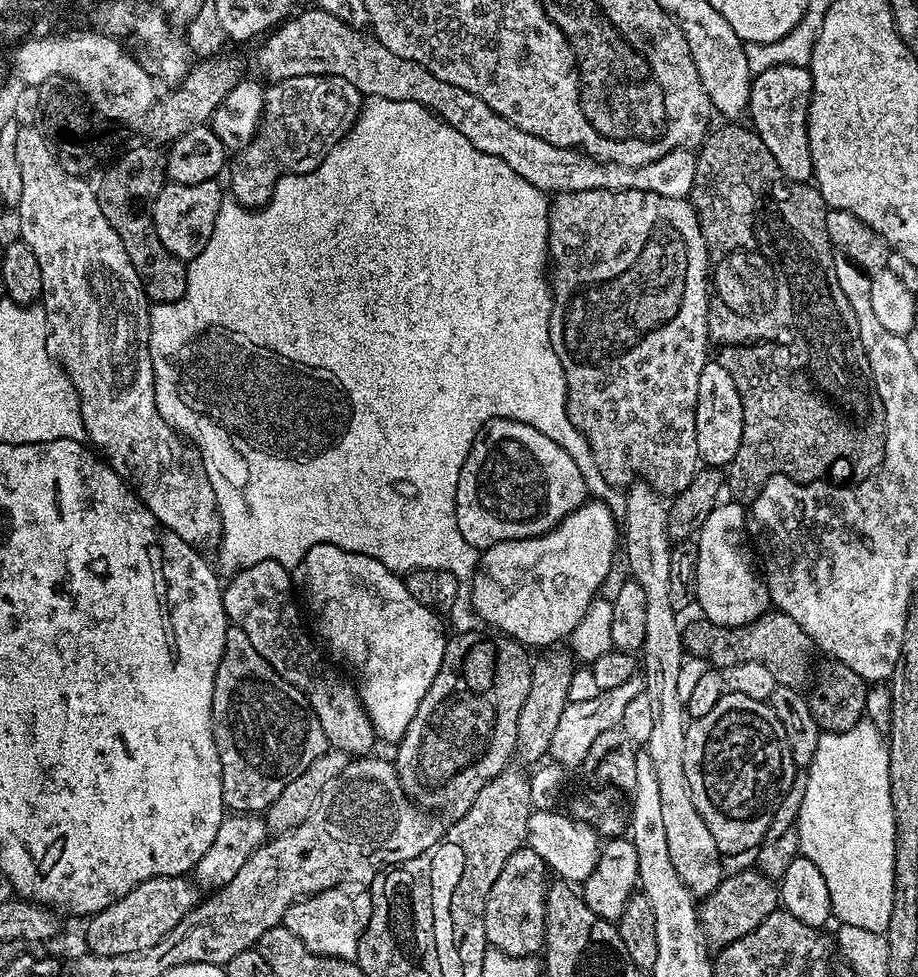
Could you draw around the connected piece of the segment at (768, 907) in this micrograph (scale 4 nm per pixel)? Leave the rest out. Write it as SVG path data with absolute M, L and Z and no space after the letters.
M759 870L725 875L713 892L699 901L700 925L709 949L719 950L753 932L781 903L779 887Z

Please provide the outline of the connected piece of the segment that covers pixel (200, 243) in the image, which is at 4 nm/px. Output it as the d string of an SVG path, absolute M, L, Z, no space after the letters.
M216 180L197 184L168 182L158 194L151 210L154 230L162 246L166 246L166 250L170 250L170 254L174 254L178 259L187 262L198 258L198 254L206 250L206 242L210 242L210 238L216 234L216 219L222 199L218 185Z

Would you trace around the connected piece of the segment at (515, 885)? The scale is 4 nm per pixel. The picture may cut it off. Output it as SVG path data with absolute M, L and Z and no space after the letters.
M522 846L510 854L510 858L506 858L497 881L486 898L484 925L491 947L502 950L513 958L532 956L535 952L537 955L543 949L546 918L544 899L548 897L549 883L550 869L533 848Z

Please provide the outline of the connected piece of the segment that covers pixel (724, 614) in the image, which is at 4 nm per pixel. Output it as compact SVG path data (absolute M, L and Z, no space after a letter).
M719 511L706 518L695 541L696 595L695 603L700 603L703 619L721 624L727 628L740 628L769 611L767 587L752 564L736 549L736 532L728 520L720 520Z

